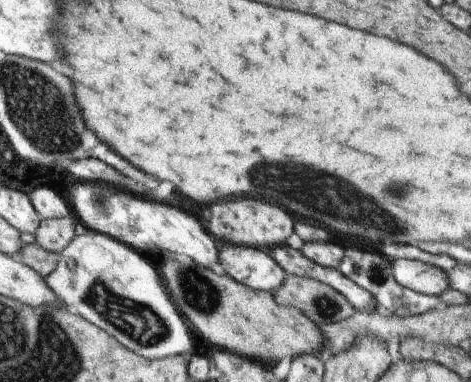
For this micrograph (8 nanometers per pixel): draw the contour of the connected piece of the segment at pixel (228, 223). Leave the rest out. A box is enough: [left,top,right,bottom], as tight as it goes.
[204,199,294,252]

